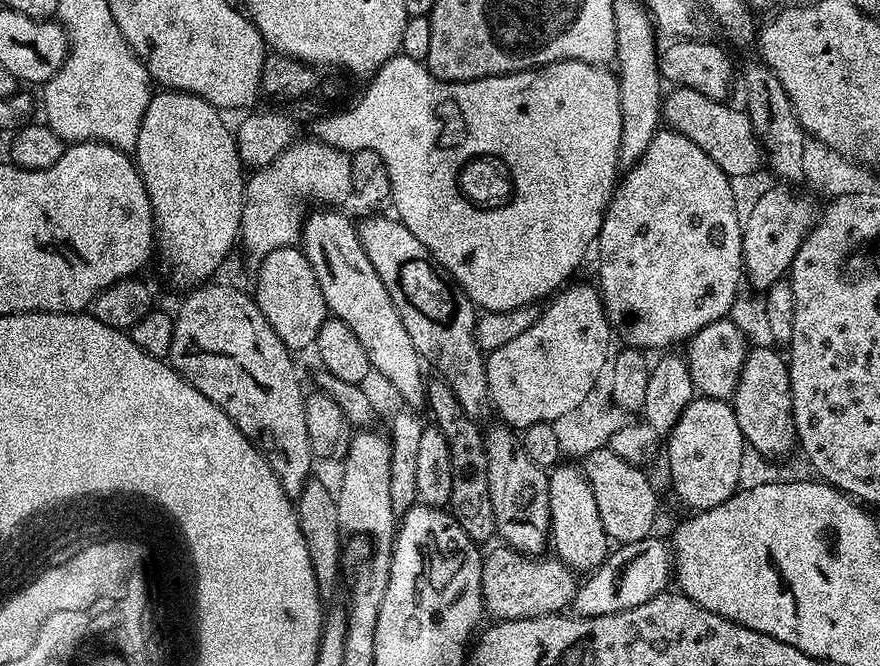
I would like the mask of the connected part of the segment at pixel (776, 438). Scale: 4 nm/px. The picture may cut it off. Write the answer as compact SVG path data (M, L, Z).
M756 346L751 349L745 360L743 374L740 376L740 385L736 388L734 397L734 411L736 421L742 430L747 447L752 448L760 456L769 456L772 460L780 460L788 456L797 447L796 423L792 417L792 387L788 377L788 366L783 355L775 352L777 349L764 348L768 346Z

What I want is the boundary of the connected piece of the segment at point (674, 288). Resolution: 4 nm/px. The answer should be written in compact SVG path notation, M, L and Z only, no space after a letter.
M675 130L657 131L655 138L646 146L646 154L642 156L635 167L629 169L628 180L615 189L608 202L608 211L604 213L604 221L600 227L598 249L600 248L600 285L598 291L604 301L605 313L615 331L625 336L625 341L631 345L648 348L664 348L676 338L687 339L695 335L710 322L725 319L732 311L742 282L744 266L744 237L742 235L742 216L736 213L736 196L732 193L733 181L717 166L698 146L690 142L680 132Z

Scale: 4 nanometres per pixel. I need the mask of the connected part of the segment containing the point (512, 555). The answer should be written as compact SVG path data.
M496 548L483 557L482 588L486 608L496 618L521 620L529 616L560 614L576 598L578 581L571 567L555 555L527 556L512 548Z

